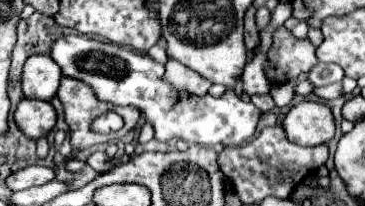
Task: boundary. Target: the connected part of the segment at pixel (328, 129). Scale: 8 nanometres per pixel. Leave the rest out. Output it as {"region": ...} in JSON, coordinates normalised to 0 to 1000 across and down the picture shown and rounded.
{"region":[[[830,490],[781,558],[775,626],[792,665],[792,684],[841,714],[841,704],[874,704],[874,694],[841,694],[841,684],[879,684],[896,694],[918,655],[918,587],[907,558],[907,529],[868,490]]]}

